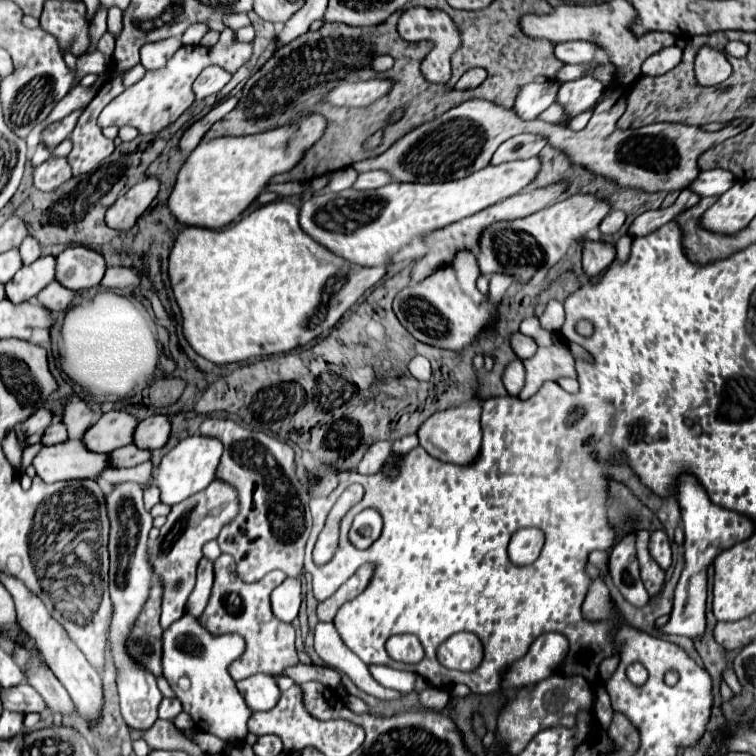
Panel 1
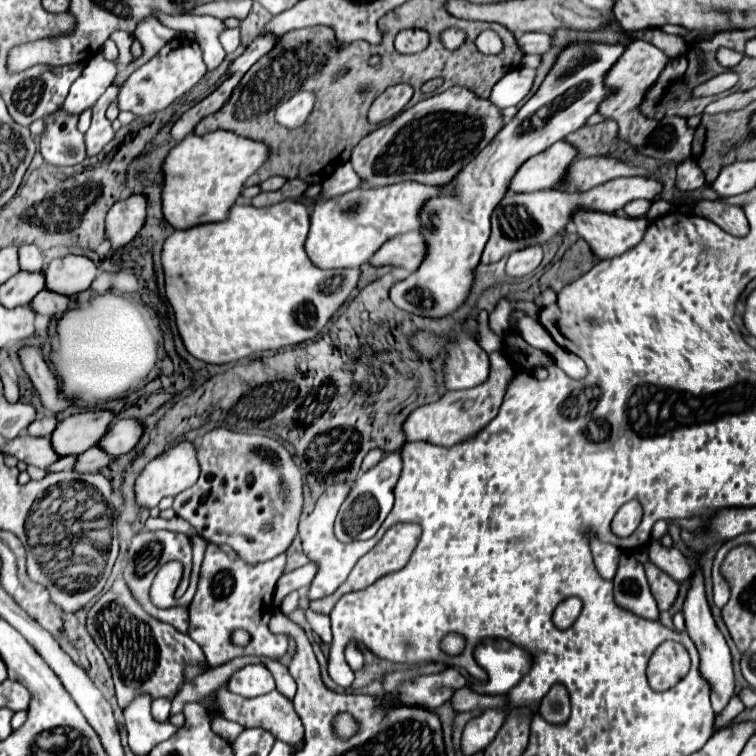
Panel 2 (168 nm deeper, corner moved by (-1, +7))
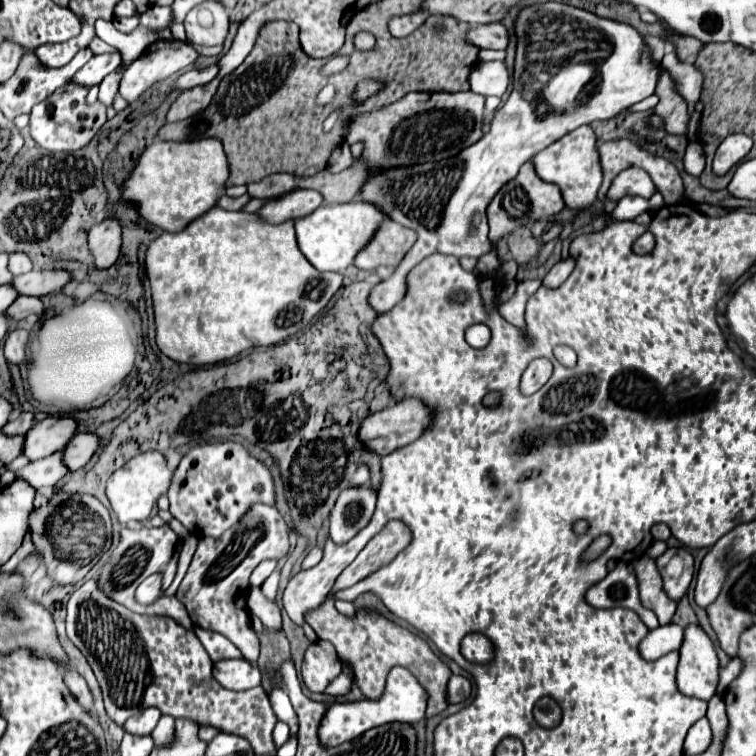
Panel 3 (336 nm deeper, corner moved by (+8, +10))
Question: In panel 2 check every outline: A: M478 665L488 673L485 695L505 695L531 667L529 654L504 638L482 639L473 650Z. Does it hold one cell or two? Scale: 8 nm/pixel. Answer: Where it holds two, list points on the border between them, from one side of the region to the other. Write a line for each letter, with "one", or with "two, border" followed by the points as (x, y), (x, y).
A: one

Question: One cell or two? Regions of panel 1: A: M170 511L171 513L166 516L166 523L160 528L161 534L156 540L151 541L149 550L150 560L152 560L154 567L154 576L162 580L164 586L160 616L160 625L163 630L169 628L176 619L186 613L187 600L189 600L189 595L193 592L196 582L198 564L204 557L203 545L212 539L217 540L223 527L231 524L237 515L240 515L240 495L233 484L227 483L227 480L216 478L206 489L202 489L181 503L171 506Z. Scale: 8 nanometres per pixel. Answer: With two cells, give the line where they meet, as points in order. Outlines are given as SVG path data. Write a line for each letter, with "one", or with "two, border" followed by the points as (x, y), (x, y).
A: one

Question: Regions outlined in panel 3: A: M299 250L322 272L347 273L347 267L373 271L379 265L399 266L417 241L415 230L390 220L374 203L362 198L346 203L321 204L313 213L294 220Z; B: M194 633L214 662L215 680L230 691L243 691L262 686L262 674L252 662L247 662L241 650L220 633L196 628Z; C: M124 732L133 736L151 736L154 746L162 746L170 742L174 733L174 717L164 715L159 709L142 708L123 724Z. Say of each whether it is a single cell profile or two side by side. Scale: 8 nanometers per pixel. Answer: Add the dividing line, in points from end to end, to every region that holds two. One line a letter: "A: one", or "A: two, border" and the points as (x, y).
A: two, border (389, 219), (387, 218), (377, 228), (373, 236), (354, 256), (353, 266)
B: two, border (244, 660), (225, 658), (214, 662)
C: two, border (162, 714), (149, 733), (150, 735)

